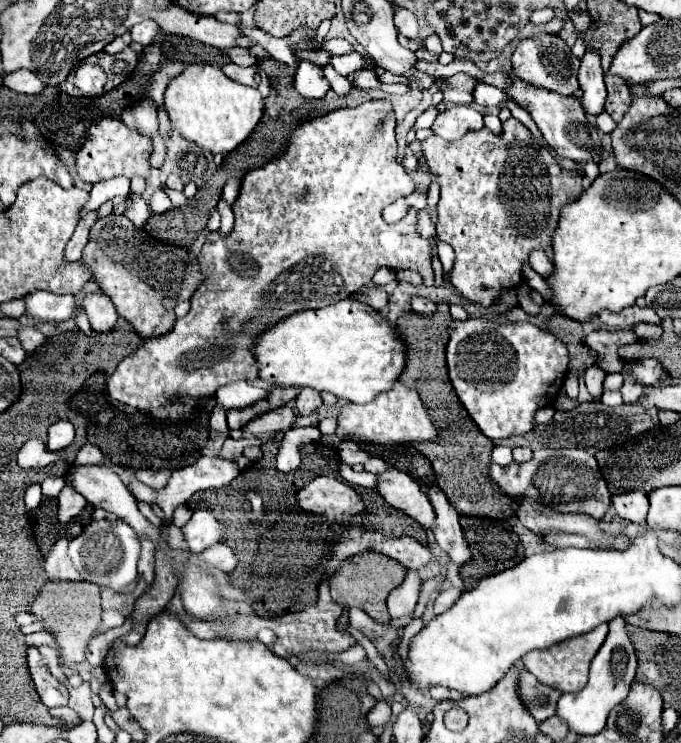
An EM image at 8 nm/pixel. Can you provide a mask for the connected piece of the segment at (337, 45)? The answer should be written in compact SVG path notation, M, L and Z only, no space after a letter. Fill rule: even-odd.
M330 39L330 41L324 41L320 45L314 45L314 49L322 49L322 51L328 51L332 57L334 55L342 55L342 53L352 53L354 47L350 41L346 39Z

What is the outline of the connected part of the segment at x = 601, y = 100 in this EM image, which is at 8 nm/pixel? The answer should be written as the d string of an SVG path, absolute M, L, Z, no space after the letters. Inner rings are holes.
M586 49L582 63L580 63L580 91L582 91L582 105L588 113L598 115L604 111L606 103L606 85L600 65L600 53L594 49Z

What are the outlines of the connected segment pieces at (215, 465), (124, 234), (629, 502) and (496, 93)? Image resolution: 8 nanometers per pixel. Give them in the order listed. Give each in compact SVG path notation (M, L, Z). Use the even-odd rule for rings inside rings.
M200 457L194 465L174 471L164 489L158 489L158 491L156 491L156 489L144 485L144 483L138 481L138 479L132 479L130 485L128 485L128 489L130 489L130 493L136 497L136 501L152 501L152 503L156 503L156 505L164 511L166 519L172 521L172 511L174 511L174 507L178 507L180 503L188 501L188 499L190 499L194 493L198 493L198 491L230 485L230 483L238 477L238 473L240 473L240 469L238 469L236 463L228 463L228 461L222 461L222 459L216 459L216 457Z
M110 213L98 219L90 231L82 259L92 269L92 279L112 299L118 313L130 321L144 339L168 333L176 321L174 305L190 299L204 281L194 253L186 247L152 239L148 231L134 227L126 215Z
M624 493L612 497L612 505L616 513L634 523L644 523L648 515L648 495L646 493Z
M476 83L474 91L472 91L472 97L474 97L474 103L482 105L482 107L492 107L492 105L502 105L506 101L514 101L504 89L498 89L498 87L492 87L492 85L486 85L486 83Z

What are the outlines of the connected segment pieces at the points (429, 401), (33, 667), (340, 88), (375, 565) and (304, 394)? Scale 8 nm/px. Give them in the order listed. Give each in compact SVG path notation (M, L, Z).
M446 303L438 305L438 311L432 319L426 319L418 313L406 313L398 319L400 341L406 347L406 367L400 379L420 393L420 399L424 401L430 417L440 429L440 437L436 437L436 441L422 441L414 447L430 459L440 489L446 493L450 505L460 515L508 521L516 513L516 503L504 495L498 495L498 489L492 485L492 481L488 481L488 459L494 443L476 427L476 423L456 397L456 391L448 377L446 345L450 337L450 323L452 317Z
M36 647L28 649L28 669L30 669L32 681L36 685L36 691L46 707L60 707L60 705L68 703L68 689L54 679L54 675L50 673L48 665L44 663L44 659Z
M326 65L326 67L324 67L324 75L326 75L326 79L328 79L330 87L332 87L338 95L344 95L344 93L352 87L352 83L350 83L346 77L342 77L340 73L332 71L332 67L330 67L330 65Z
M364 551L364 553L358 553L354 555L350 561L346 559L342 563L342 567L330 577L330 593L332 593L332 599L344 607L350 607L350 605L356 605L360 609L364 609L368 615L370 615L370 607L384 607L386 609L386 599L384 599L384 587L388 589L386 591L386 597L392 589L396 589L406 577L406 567L402 567L398 561L386 557L386 555L380 555L380 553L374 553L374 551Z
M302 389L296 397L296 407L298 407L298 415L306 417L310 415L314 409L318 409L322 405L322 399L320 399L320 393L314 391L314 389Z

